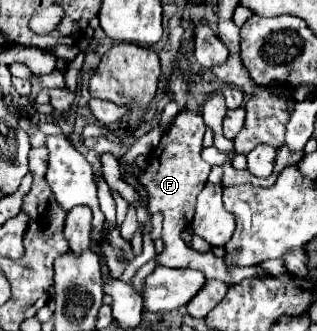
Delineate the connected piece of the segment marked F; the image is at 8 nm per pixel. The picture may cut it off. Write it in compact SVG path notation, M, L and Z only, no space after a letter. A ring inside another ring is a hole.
M186 111L186 113L178 115L170 129L162 136L160 145L148 157L148 167L144 171L140 171L136 163L130 165L128 169L124 169L120 165L120 173L130 171L136 177L136 181L148 193L148 211L164 215L164 233L162 233L164 251L162 251L162 255L158 259L158 265L200 269L200 271L206 273L208 279L218 279L218 281L224 281L228 285L236 285L242 279L258 277L258 275L266 275L266 273L258 265L254 265L250 269L226 269L224 257L216 257L211 251L196 253L196 251L180 239L180 233L190 225L190 221L194 217L196 195L204 189L208 173L210 173L210 165L200 157L200 151L203 149L202 141L205 130L206 125L199 113Z

